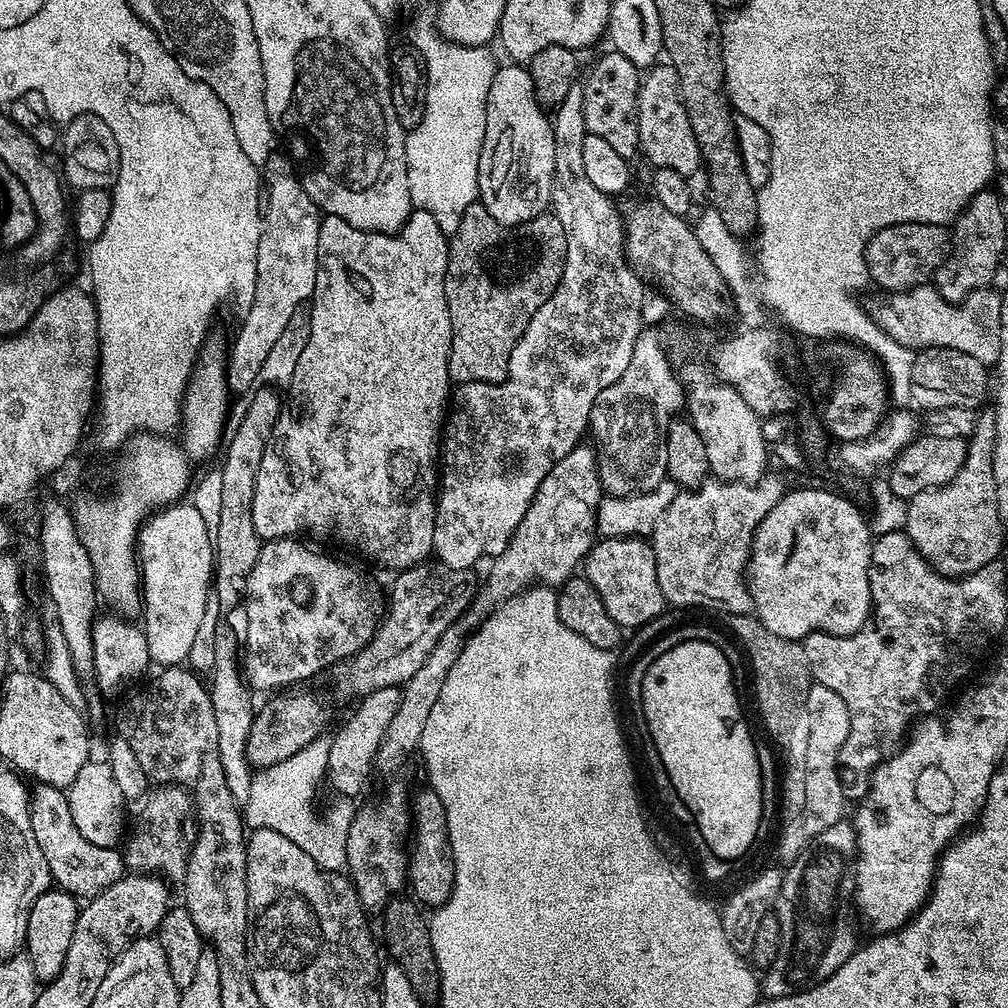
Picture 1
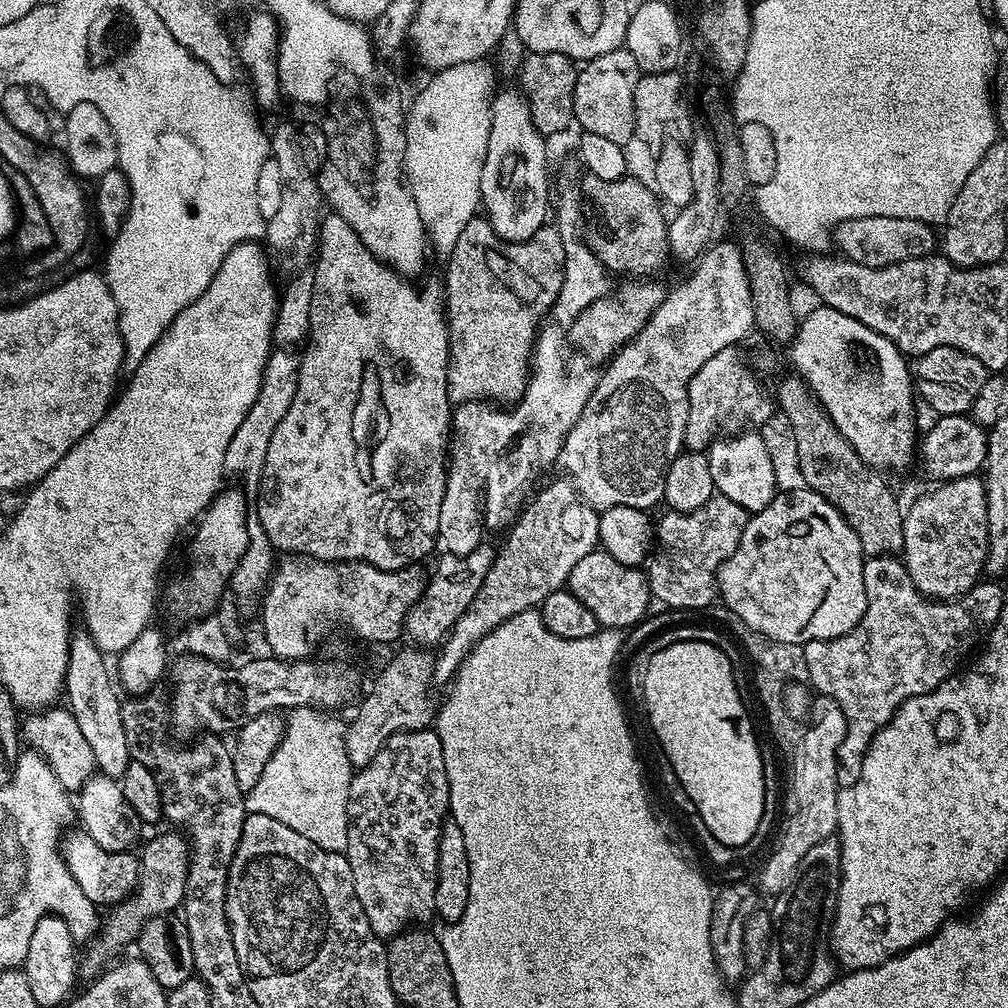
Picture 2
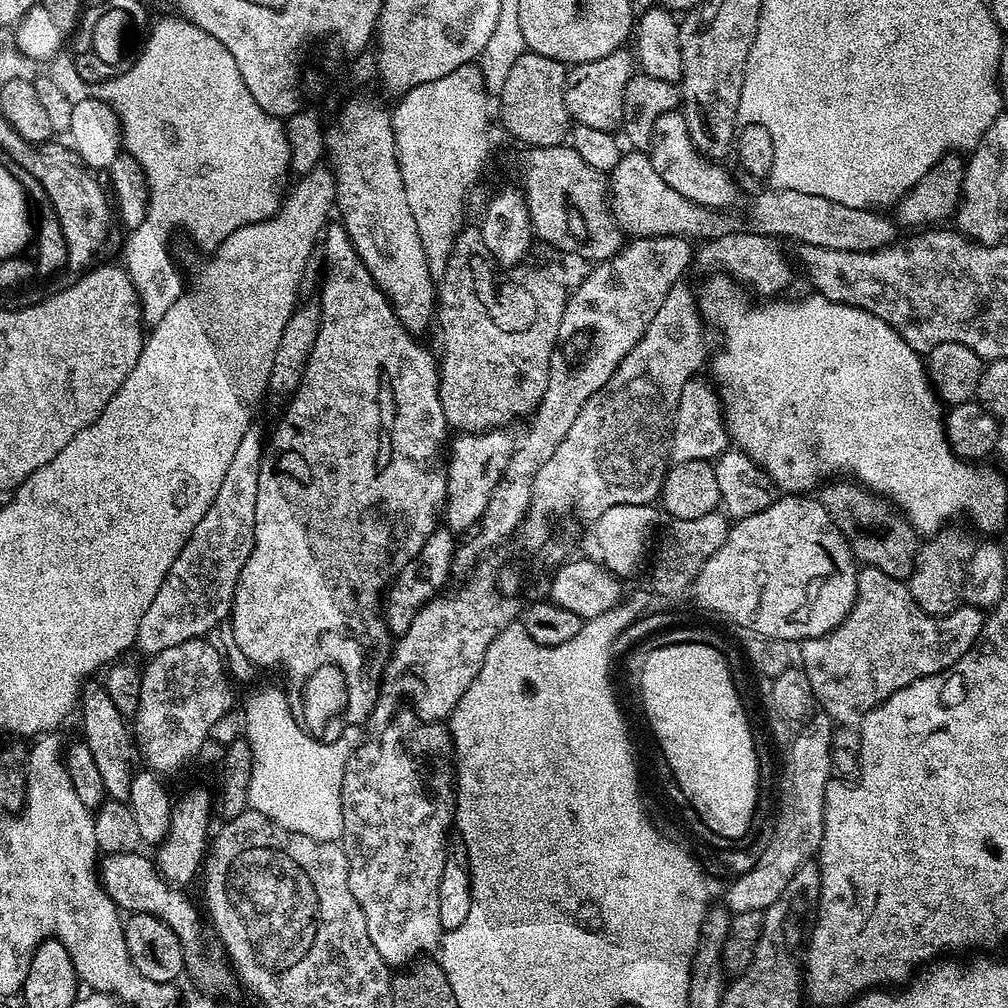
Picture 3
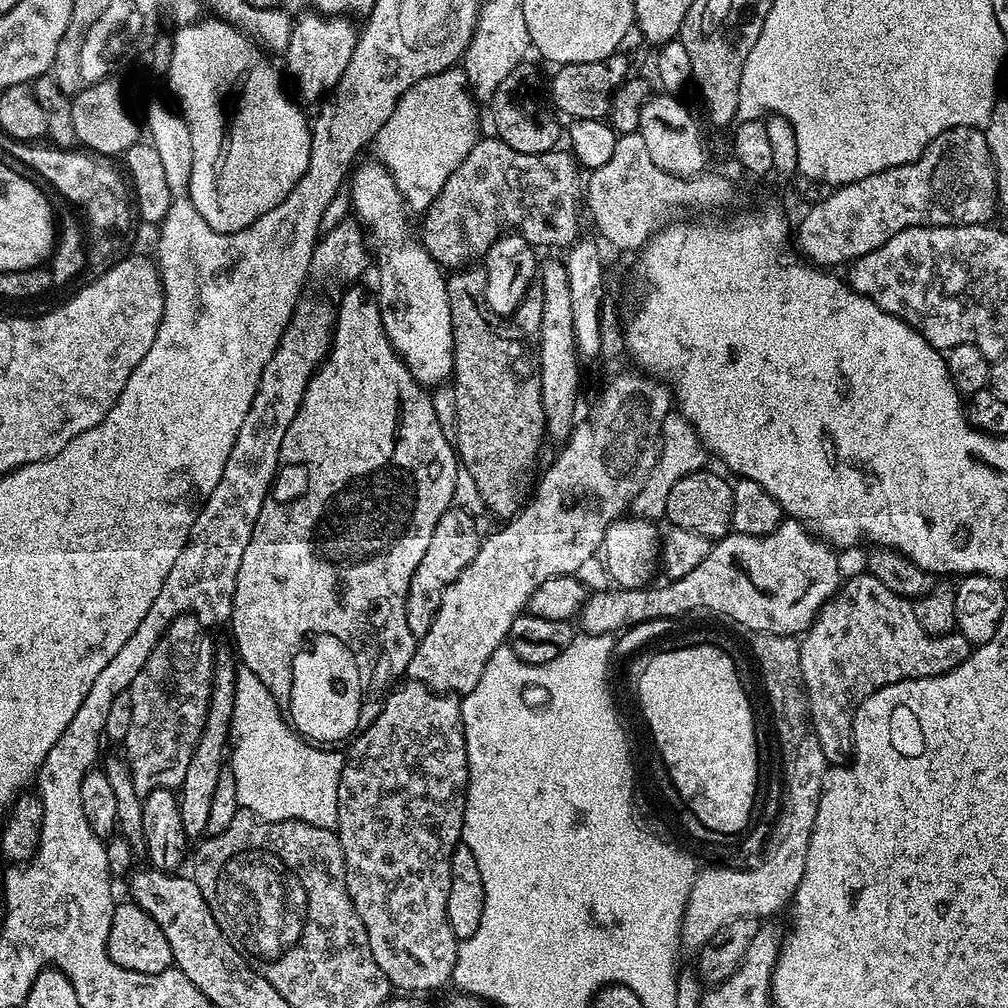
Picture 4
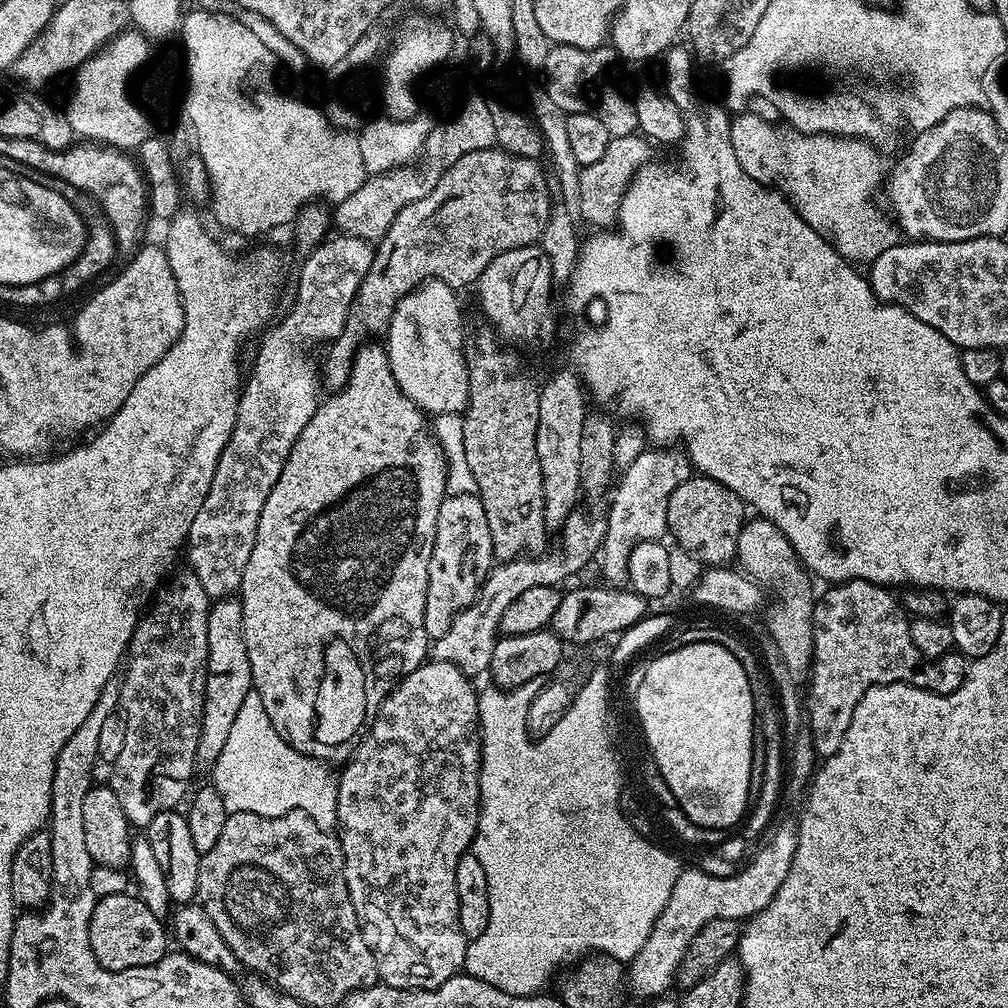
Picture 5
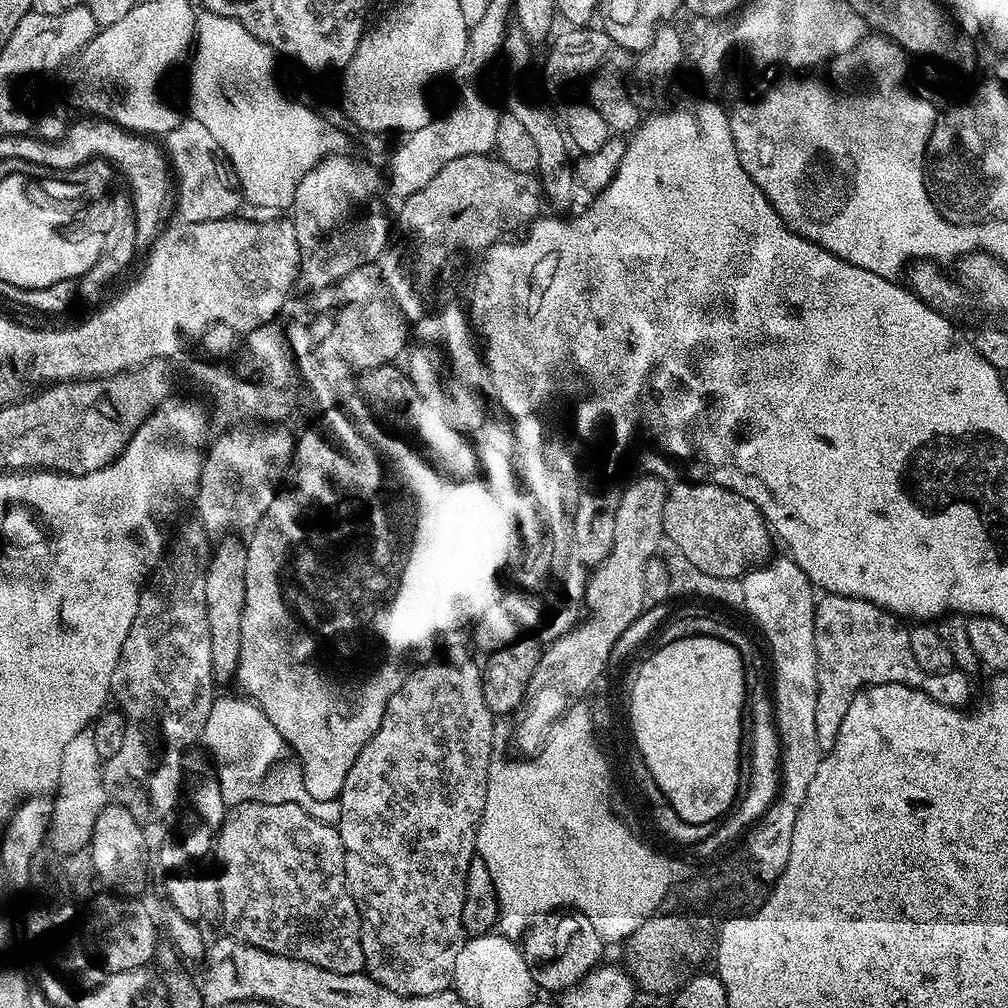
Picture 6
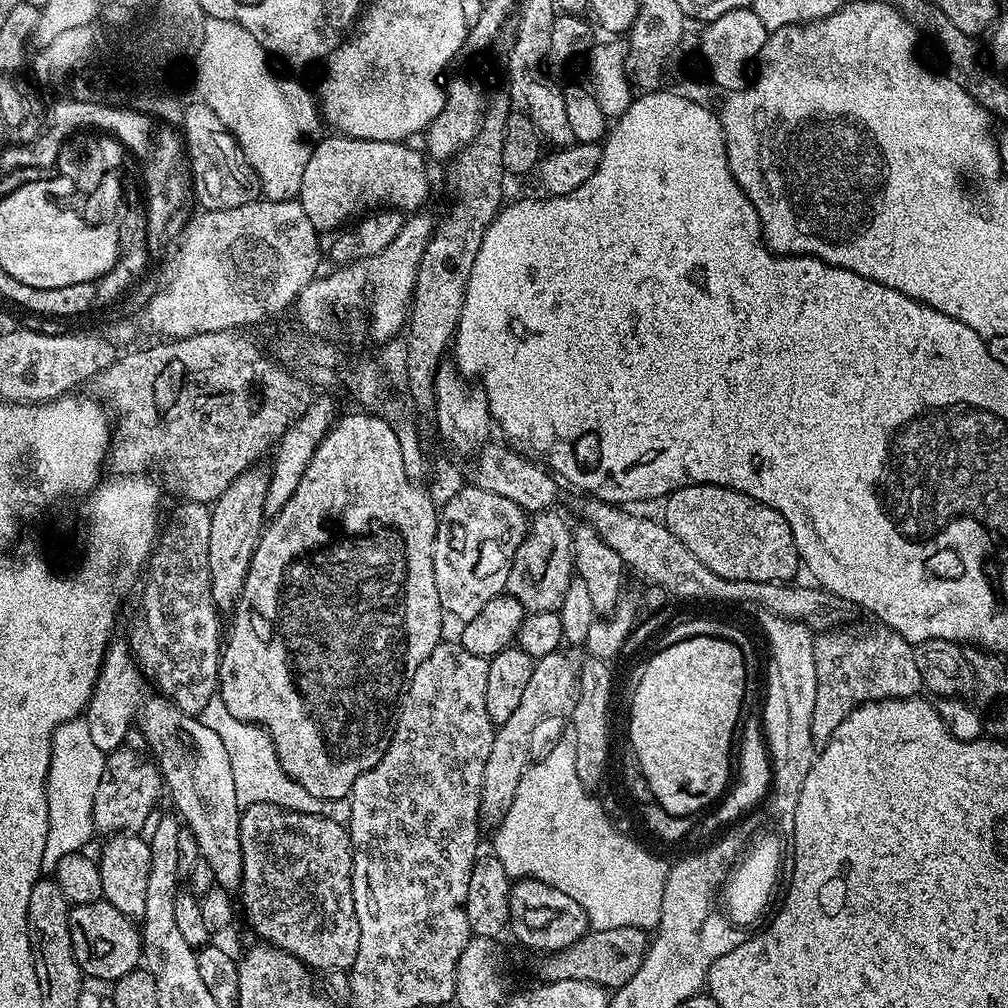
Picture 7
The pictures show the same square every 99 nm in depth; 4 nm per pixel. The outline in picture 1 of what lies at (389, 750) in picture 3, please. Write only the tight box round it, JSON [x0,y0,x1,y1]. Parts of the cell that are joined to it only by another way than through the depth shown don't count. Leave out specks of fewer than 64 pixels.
[346,788,412,910]

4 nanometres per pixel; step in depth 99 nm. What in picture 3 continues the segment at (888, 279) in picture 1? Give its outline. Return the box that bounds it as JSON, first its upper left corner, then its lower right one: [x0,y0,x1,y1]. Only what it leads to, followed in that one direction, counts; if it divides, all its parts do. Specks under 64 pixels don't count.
[751,188,898,252]

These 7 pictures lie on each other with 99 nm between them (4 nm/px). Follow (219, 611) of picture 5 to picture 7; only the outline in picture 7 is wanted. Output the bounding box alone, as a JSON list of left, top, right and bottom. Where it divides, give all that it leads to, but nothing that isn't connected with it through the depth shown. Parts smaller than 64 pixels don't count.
[210,466,270,609]

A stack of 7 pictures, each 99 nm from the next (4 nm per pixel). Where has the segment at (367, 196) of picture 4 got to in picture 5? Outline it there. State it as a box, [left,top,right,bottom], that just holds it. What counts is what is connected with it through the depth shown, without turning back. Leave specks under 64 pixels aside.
[386,280,468,416]

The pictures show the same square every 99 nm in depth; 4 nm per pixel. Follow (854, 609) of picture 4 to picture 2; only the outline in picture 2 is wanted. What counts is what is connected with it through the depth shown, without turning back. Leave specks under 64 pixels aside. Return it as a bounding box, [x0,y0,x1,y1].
[803,555,1006,773]

